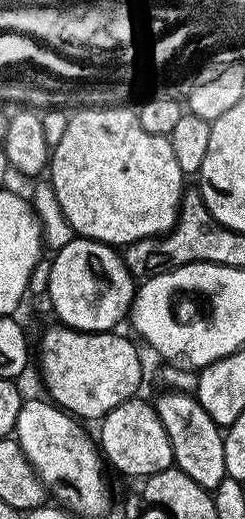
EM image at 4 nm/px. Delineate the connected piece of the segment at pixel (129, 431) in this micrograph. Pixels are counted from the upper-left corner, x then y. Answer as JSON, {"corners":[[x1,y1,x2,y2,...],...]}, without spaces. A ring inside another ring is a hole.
{"corners":[[139,401,122,402,120,406,103,415,103,431,100,432,98,441,101,443,102,457,110,465,112,462,121,473,146,480,152,474,172,469,175,458,170,436,166,434,156,407,150,401]]}

